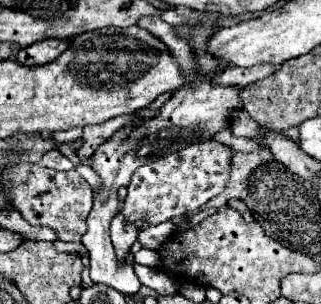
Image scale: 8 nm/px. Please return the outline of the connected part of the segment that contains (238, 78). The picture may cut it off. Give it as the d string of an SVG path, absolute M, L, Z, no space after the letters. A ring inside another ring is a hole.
M257 64L257 68L225 68L223 72L215 74L211 82L223 84L223 86L245 86L255 80L267 78L277 68L281 68L281 64Z

